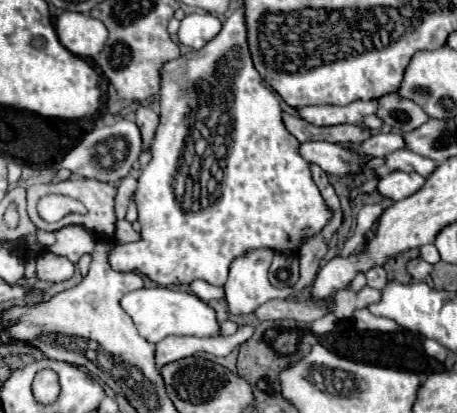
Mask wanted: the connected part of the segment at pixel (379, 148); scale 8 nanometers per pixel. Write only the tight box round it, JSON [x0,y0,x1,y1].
[357,133,403,157]

